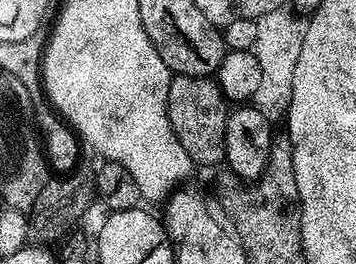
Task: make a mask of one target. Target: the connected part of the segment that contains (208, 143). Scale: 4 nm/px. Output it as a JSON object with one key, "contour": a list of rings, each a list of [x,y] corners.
{"contour":[[[183,75],[174,76],[167,91],[167,115],[179,143],[183,143],[183,151],[192,159],[194,166],[221,165],[225,159],[225,136],[227,135],[227,119],[231,112],[230,102],[225,100],[223,91],[212,76],[192,77]]]}

